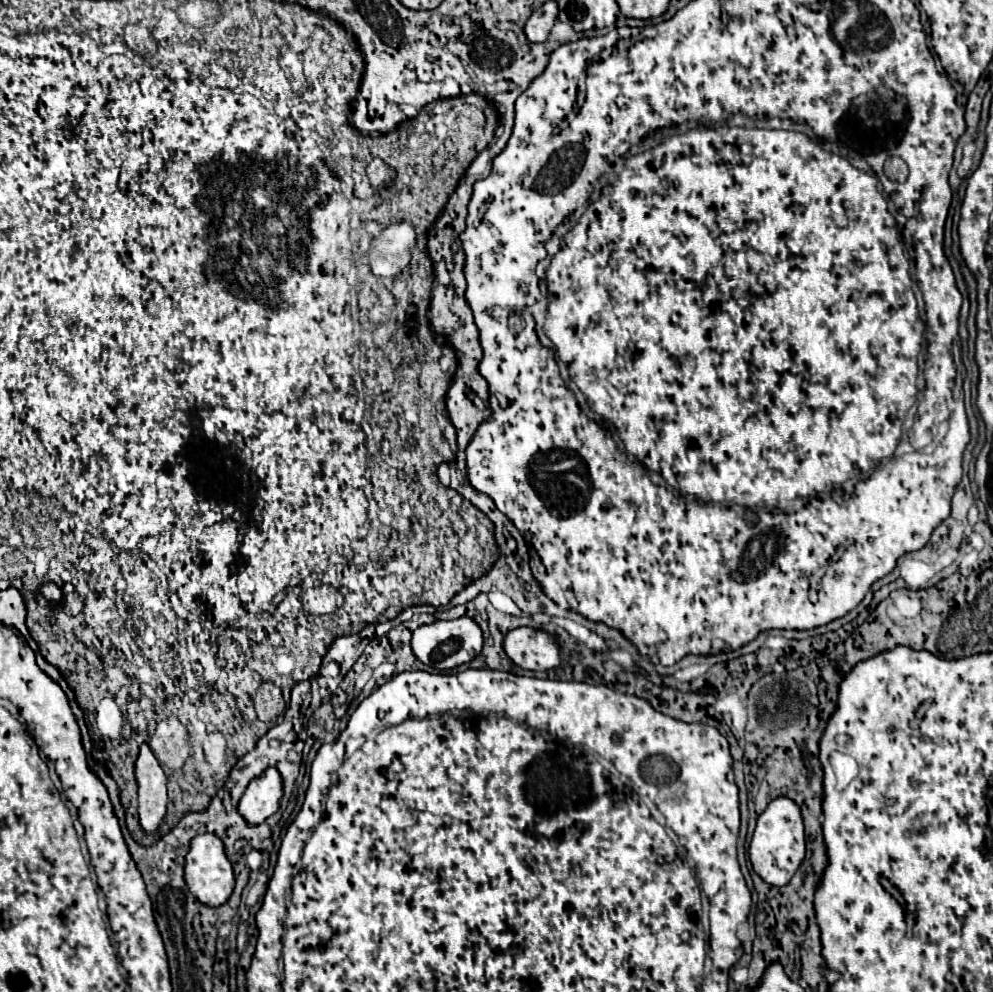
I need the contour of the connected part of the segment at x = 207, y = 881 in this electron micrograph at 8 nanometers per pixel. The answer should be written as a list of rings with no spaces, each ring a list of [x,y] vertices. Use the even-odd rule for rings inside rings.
[[[199,834],[193,838],[191,848],[185,856],[185,882],[193,898],[197,898],[201,904],[211,908],[225,904],[227,898],[231,896],[235,886],[233,868],[231,868],[231,862],[227,860],[223,842],[215,834]]]

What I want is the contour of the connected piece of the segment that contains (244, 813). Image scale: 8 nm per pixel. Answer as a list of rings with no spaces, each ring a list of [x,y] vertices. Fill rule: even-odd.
[[[269,768],[249,782],[239,802],[239,814],[247,826],[257,826],[277,810],[281,796],[283,780],[275,768]]]

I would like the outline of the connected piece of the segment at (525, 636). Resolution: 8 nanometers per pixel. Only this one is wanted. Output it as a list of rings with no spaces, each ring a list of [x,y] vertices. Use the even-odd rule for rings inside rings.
[[[515,628],[505,636],[503,650],[523,670],[551,670],[561,664],[557,642],[535,628]]]

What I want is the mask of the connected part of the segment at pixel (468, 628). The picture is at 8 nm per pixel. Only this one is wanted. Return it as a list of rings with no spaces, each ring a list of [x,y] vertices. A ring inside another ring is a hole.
[[[457,618],[457,620],[439,620],[433,624],[423,624],[413,632],[411,648],[417,660],[423,664],[437,668],[437,670],[451,670],[461,664],[471,662],[483,648],[483,636],[479,626],[471,618]]]

